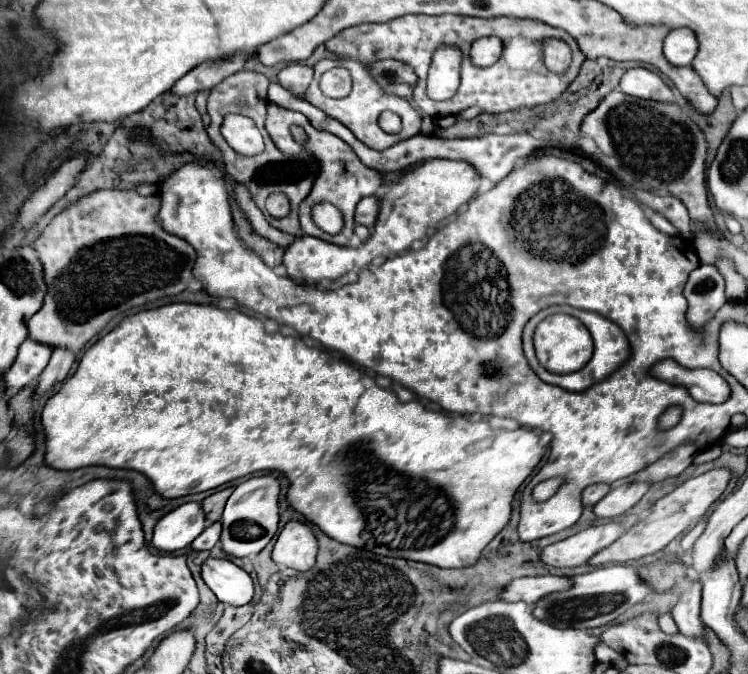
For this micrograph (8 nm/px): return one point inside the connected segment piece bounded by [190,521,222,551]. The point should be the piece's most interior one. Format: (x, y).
(211, 536)

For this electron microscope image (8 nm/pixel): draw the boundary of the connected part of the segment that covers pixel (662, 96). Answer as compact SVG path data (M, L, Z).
M636 67L628 69L620 81L620 91L628 93L632 97L644 97L652 101L664 101L674 103L674 95L668 89L668 85L652 71Z

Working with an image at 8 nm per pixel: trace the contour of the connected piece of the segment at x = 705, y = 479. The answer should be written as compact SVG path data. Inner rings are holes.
M718 467L718 469L706 471L706 473L698 475L698 477L692 477L688 481L684 481L672 493L668 493L662 499L658 499L654 509L652 509L652 513L646 519L642 519L634 529L626 531L610 547L606 547L600 553L596 553L596 557L590 559L590 565L626 563L626 561L634 561L634 559L640 559L644 555L652 555L652 553L664 549L672 539L676 539L680 533L684 533L686 529L694 527L700 521L700 517L710 509L710 505L724 493L730 477L732 477L730 469Z

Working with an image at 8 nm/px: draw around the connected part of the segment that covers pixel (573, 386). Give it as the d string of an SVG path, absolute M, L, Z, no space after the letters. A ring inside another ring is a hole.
M552 305L552 307L546 307L546 309L542 309L540 313L536 313L536 315L526 323L526 327L524 327L524 355L526 355L528 363L530 363L530 367L538 373L538 377L540 377L542 381L546 381L546 383L550 383L550 385L556 385L556 387L562 387L562 389L566 389L566 391L584 391L584 389L592 387L594 383L604 381L606 377L610 377L620 365L626 363L626 359L628 359L630 353L628 353L628 347L626 347L626 335L616 327L616 323L612 323L612 321L604 319L602 315L596 315L596 313L592 313L592 311L580 311L580 309L574 309L574 307L568 307L568 305ZM552 313L566 313L566 315L572 315L572 317L576 317L576 319L580 319L580 321L586 325L586 329L592 333L592 339L594 339L594 355L592 355L592 359L588 361L588 365L586 365L584 369L576 371L576 373L570 373L570 375L548 373L544 367L540 367L540 363L538 363L538 359L536 359L536 355L534 355L532 335L534 335L534 329L536 329L536 321L546 319L546 315L552 315Z

